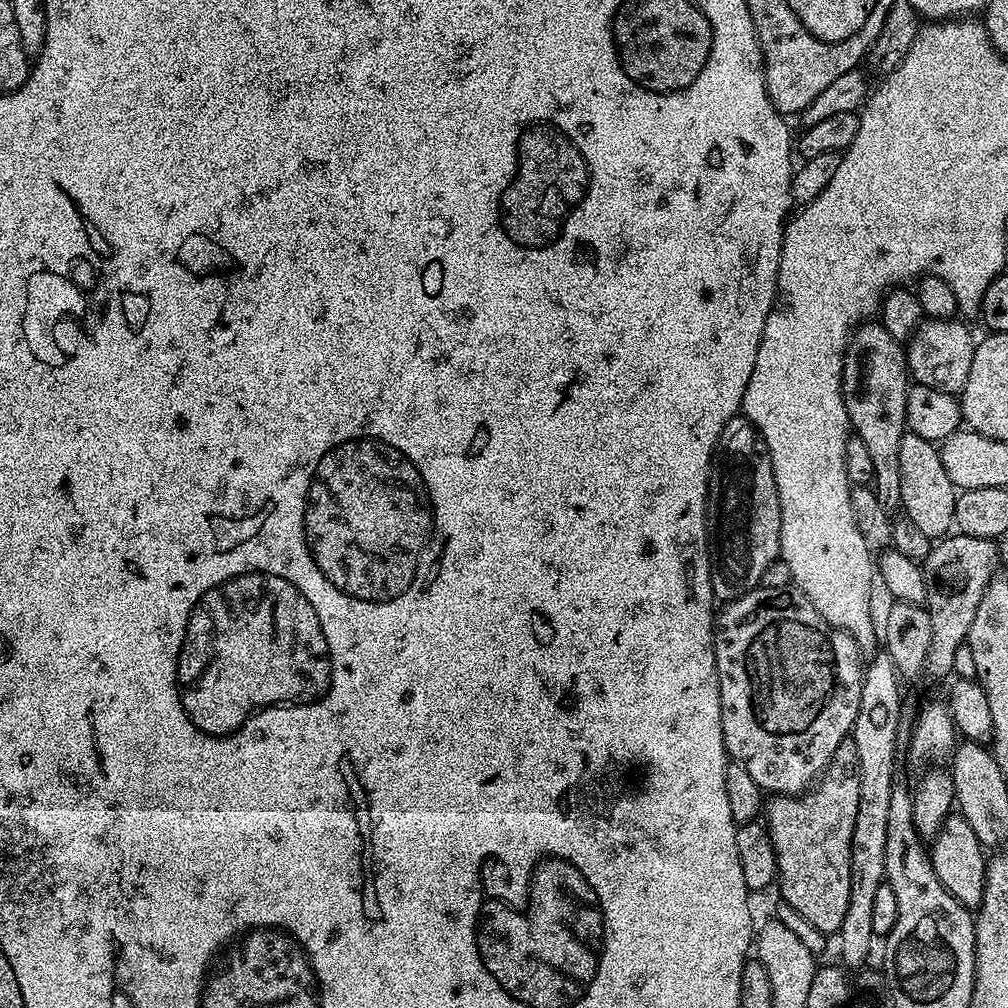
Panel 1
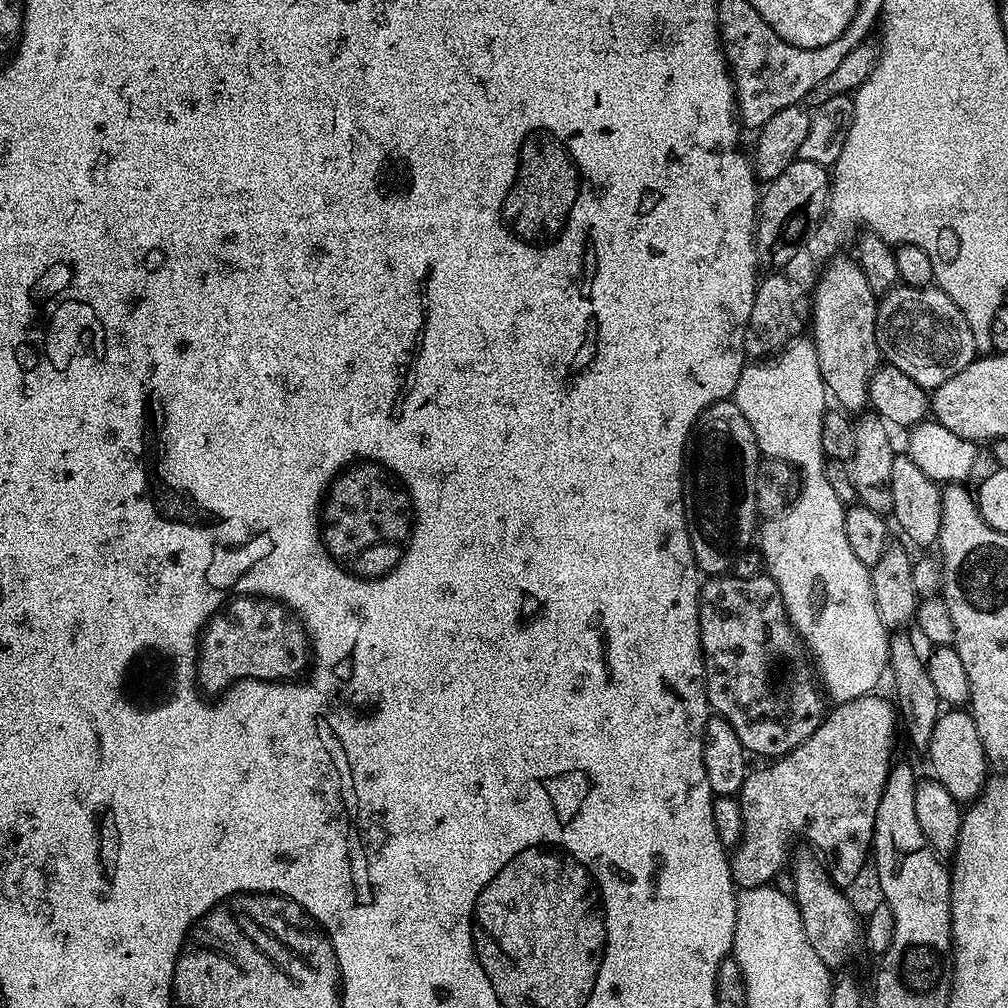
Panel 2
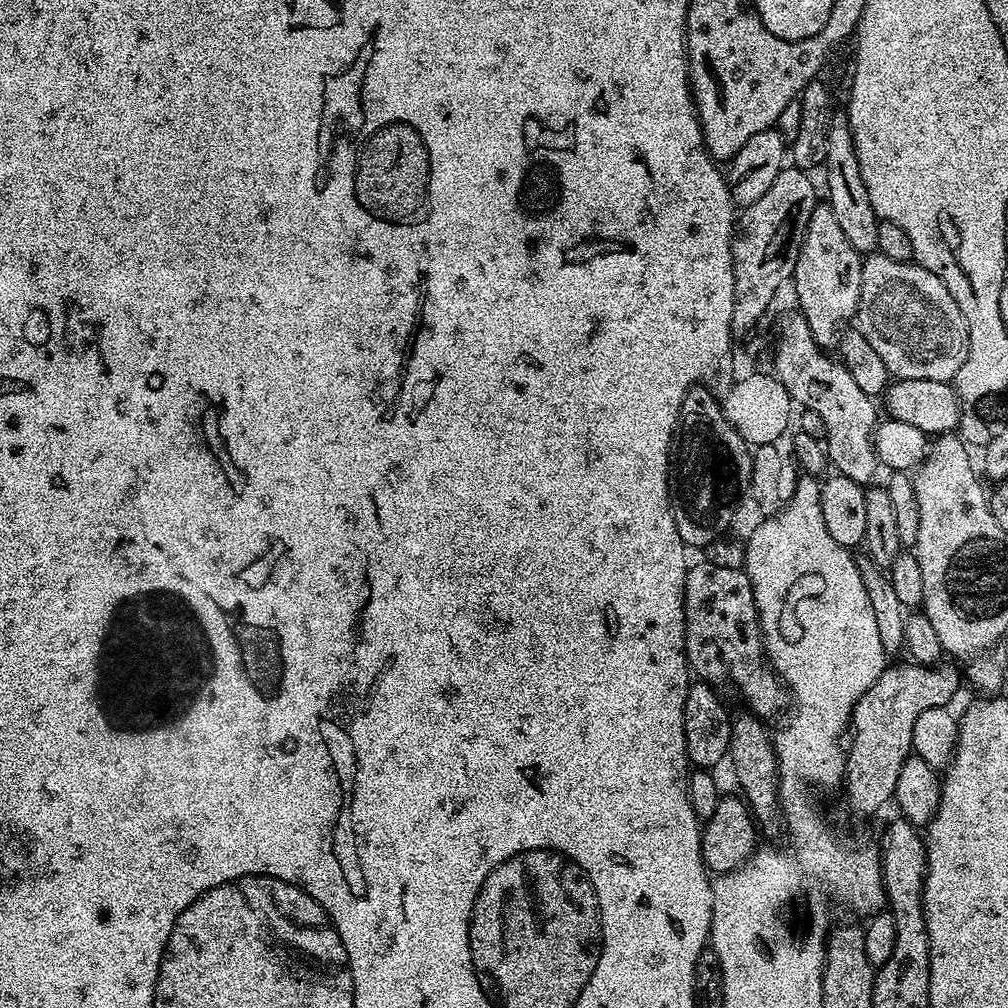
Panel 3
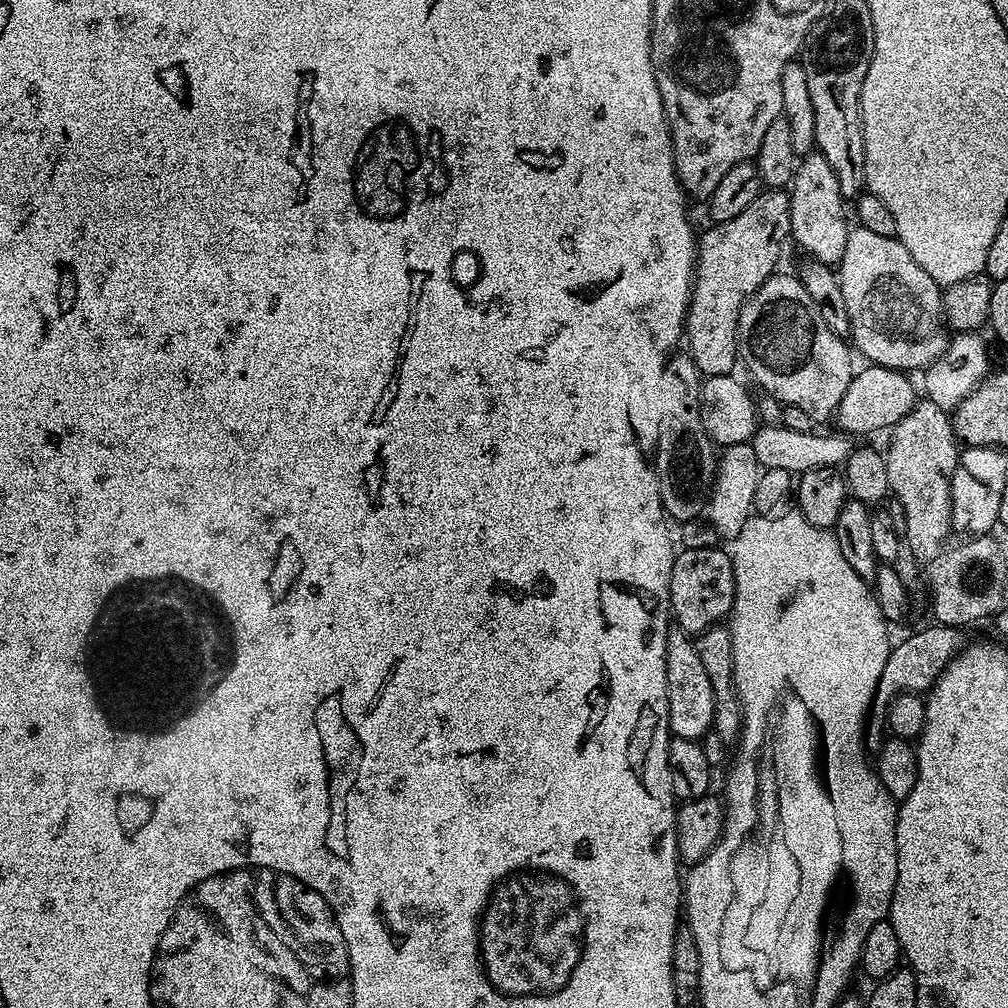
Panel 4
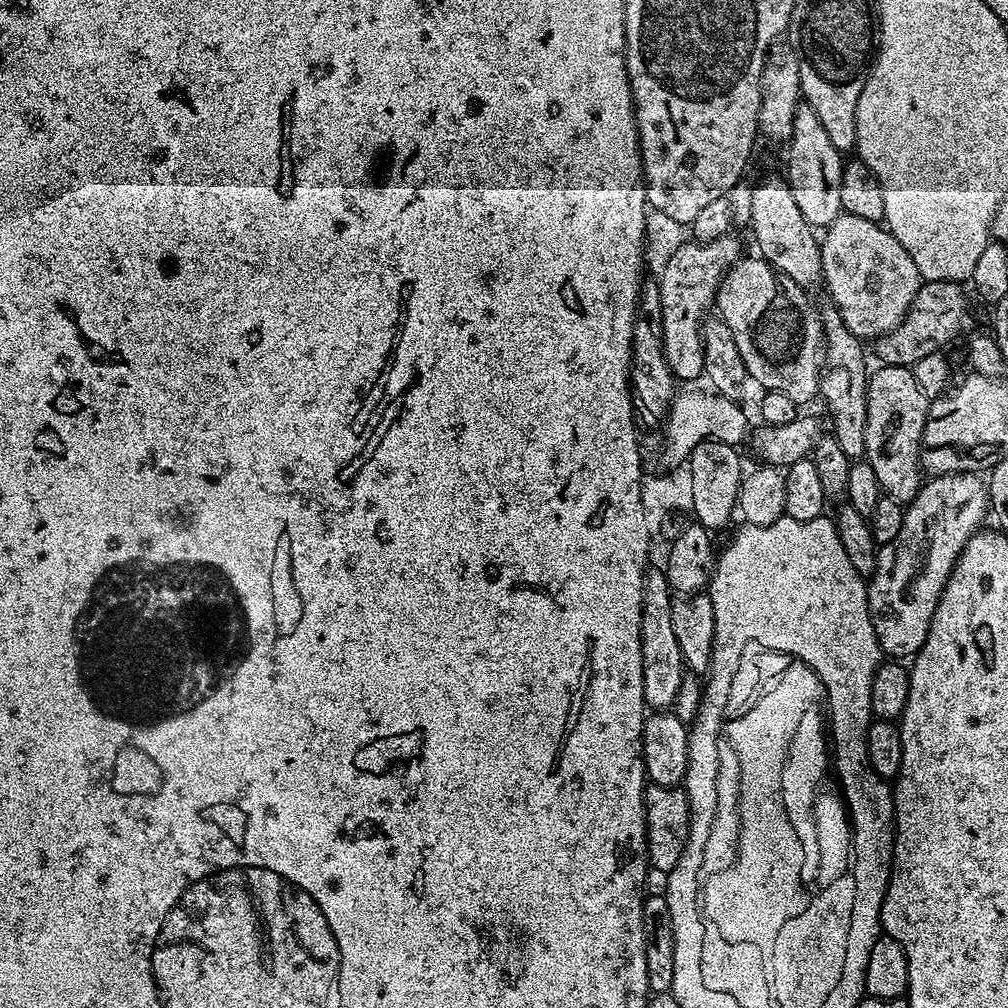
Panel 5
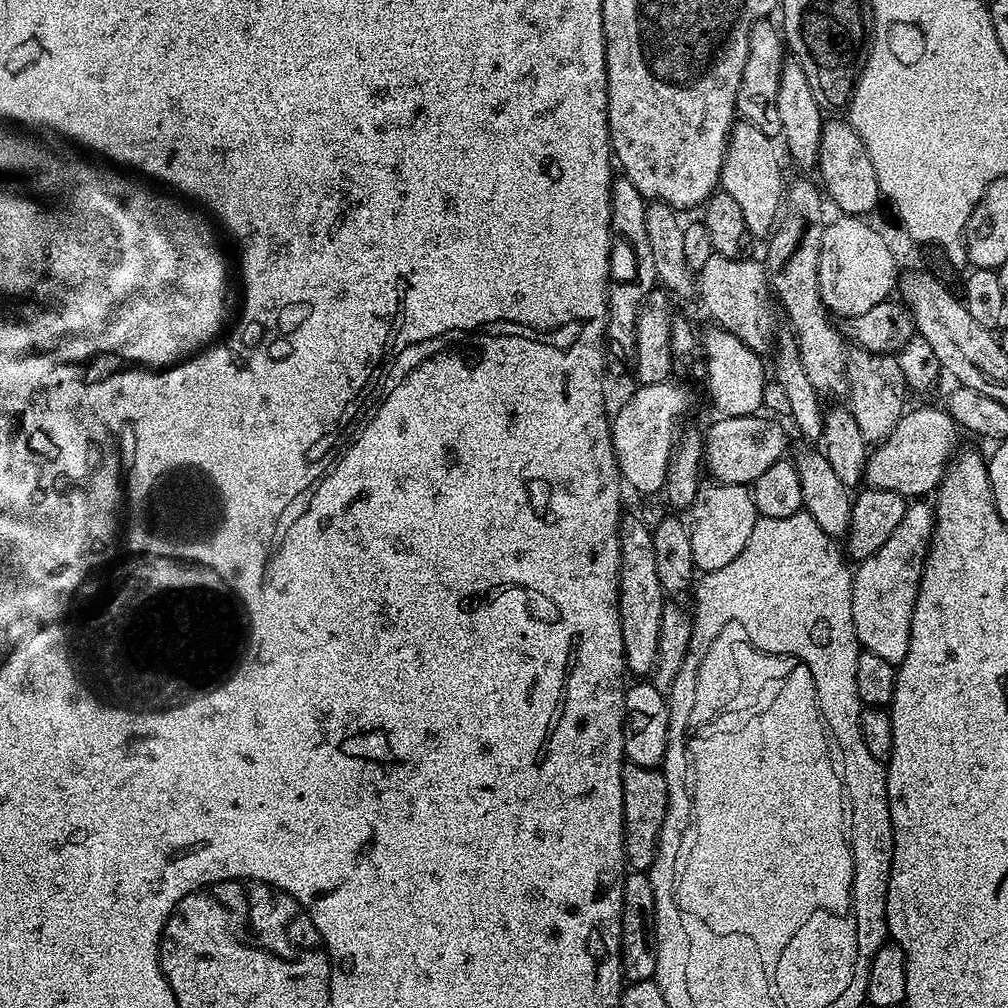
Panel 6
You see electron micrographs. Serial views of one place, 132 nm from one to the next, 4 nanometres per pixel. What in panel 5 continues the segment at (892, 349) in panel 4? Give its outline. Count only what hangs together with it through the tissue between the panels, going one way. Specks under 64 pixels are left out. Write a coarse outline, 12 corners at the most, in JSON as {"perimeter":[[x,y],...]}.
{"perimeter":[[841,214],[823,287],[861,341],[907,318],[922,281],[902,242]]}

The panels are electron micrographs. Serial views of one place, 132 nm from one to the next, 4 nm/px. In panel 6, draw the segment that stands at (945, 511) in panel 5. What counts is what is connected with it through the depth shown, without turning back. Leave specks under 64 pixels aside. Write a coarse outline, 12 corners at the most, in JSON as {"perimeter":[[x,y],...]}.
{"perimeter":[[909,503],[852,577],[861,645],[893,665],[908,648],[936,525]]}

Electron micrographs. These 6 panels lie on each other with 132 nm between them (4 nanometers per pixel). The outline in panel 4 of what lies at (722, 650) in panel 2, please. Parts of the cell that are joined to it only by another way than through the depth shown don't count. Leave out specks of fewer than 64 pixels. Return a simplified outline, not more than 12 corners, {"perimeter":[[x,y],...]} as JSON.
{"perimeter":[[720,546],[676,552],[675,627],[699,634],[727,621],[736,597]]}

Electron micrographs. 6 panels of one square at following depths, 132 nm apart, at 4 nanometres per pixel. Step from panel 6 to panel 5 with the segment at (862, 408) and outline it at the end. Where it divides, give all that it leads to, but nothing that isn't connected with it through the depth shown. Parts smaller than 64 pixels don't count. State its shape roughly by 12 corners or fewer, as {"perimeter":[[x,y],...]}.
{"perimeter":[[911,367],[868,378],[866,462],[907,506],[930,398]]}

